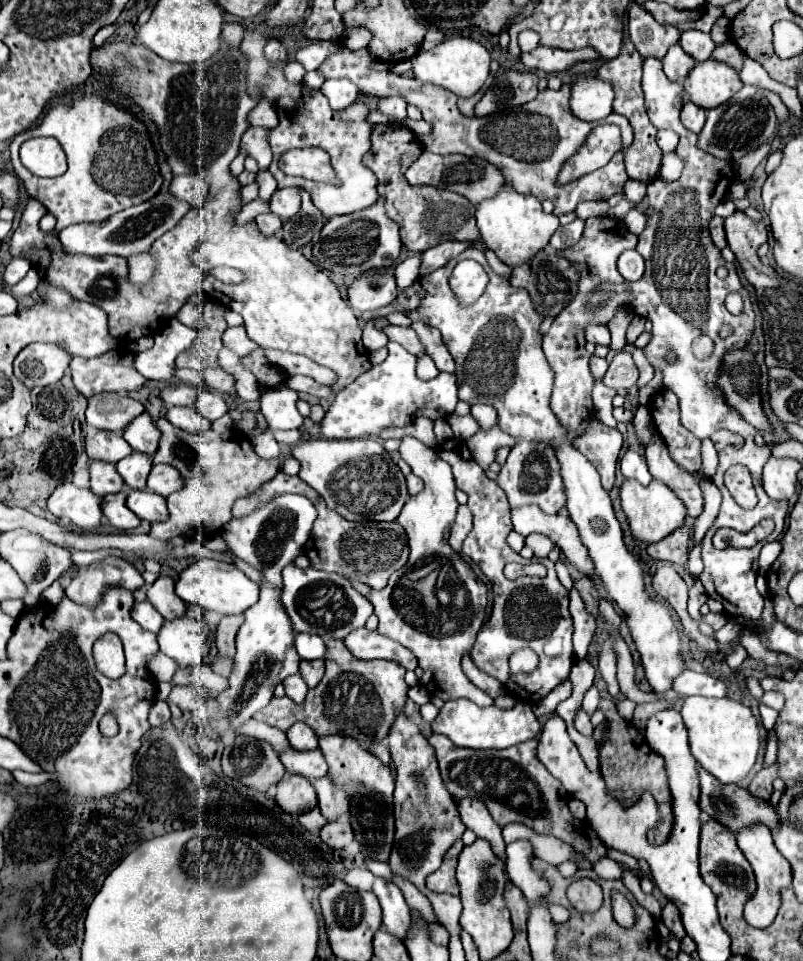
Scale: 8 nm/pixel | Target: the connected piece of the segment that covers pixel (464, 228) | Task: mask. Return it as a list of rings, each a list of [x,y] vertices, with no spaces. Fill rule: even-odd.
[[[373,124],[371,126],[371,148],[363,156],[363,166],[367,166],[379,180],[379,196],[385,198],[387,216],[399,224],[401,228],[401,242],[411,252],[425,252],[445,240],[471,240],[479,238],[479,230],[475,226],[475,210],[477,206],[471,204],[465,196],[443,190],[423,186],[411,186],[403,172],[401,172],[401,156],[409,154],[419,158],[423,152],[421,144],[417,142],[415,134],[401,126],[401,124]]]

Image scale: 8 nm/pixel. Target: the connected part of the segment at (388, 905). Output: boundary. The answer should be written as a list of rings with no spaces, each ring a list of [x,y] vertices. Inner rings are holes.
[[[377,878],[373,886],[375,896],[381,902],[383,908],[383,926],[389,934],[397,936],[399,940],[405,940],[411,930],[411,914],[409,906],[403,898],[403,892],[389,880]]]

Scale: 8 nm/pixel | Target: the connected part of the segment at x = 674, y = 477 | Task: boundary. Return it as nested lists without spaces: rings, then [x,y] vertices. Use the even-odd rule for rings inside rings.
[[[651,438],[651,442],[645,448],[645,458],[649,464],[651,476],[667,484],[677,494],[677,498],[683,500],[687,508],[687,516],[697,518],[699,512],[703,510],[703,496],[701,496],[699,480],[671,460],[667,446],[663,444],[661,438]]]

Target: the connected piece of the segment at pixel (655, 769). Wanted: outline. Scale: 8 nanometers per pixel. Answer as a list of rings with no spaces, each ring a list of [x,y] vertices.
[[[601,698],[599,702],[599,710],[605,714],[605,722],[607,722],[607,730],[605,730],[605,738],[599,744],[599,766],[601,766],[601,776],[609,788],[611,794],[643,794],[645,790],[651,792],[651,796],[655,798],[661,818],[657,822],[655,828],[651,828],[647,832],[647,840],[651,844],[663,844],[671,832],[671,792],[667,788],[667,776],[663,772],[663,758],[659,754],[655,754],[649,744],[645,742],[645,738],[641,736],[641,732],[627,720],[623,720],[617,714],[615,702],[611,698]]]

